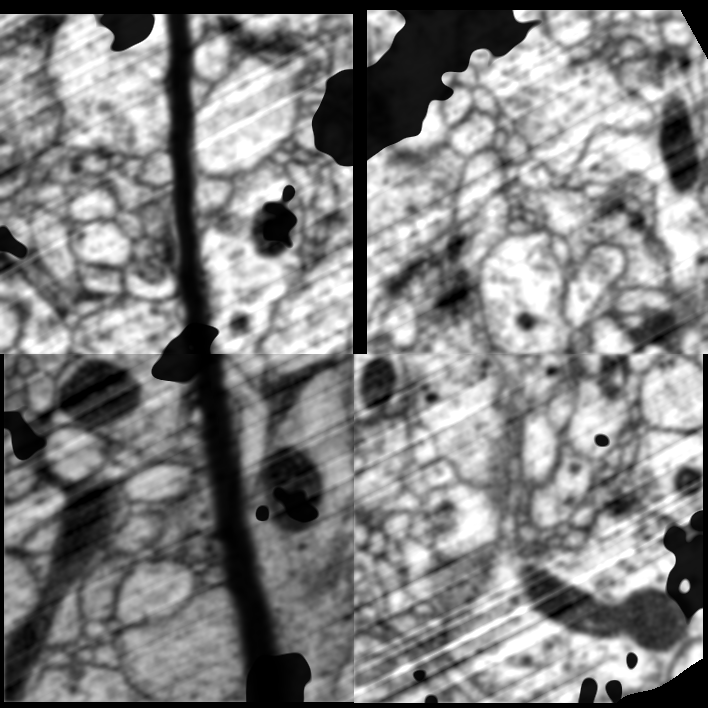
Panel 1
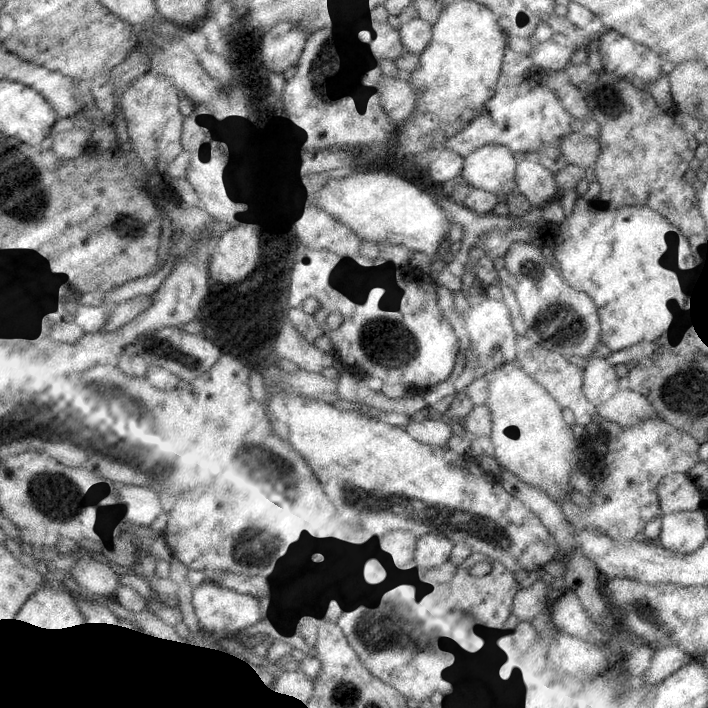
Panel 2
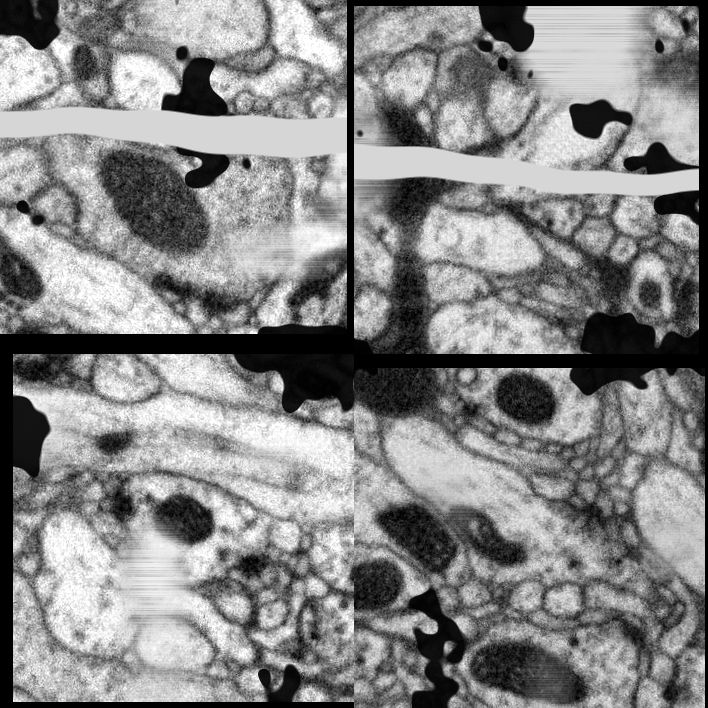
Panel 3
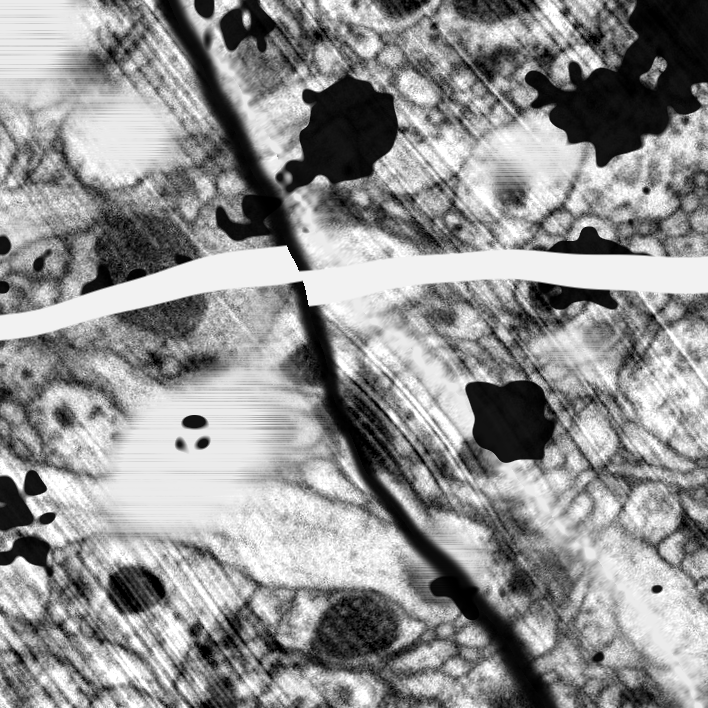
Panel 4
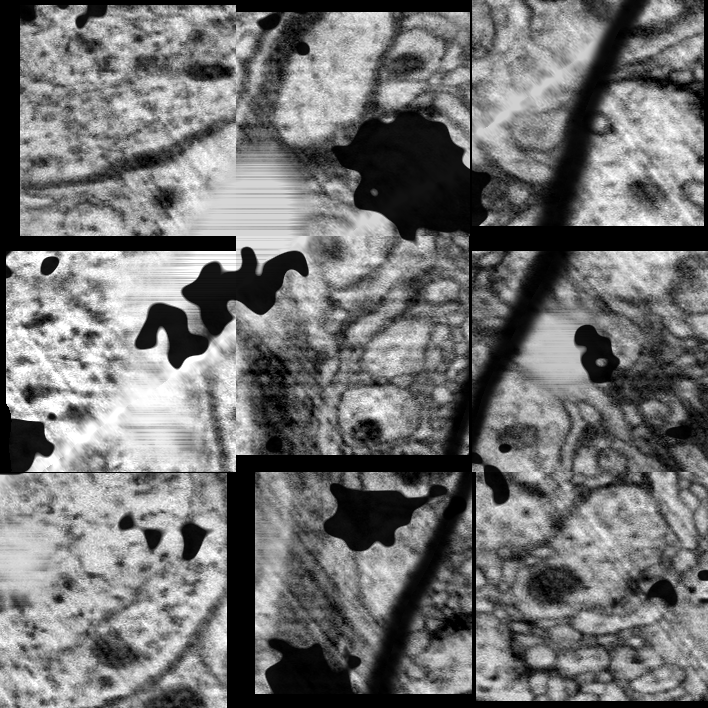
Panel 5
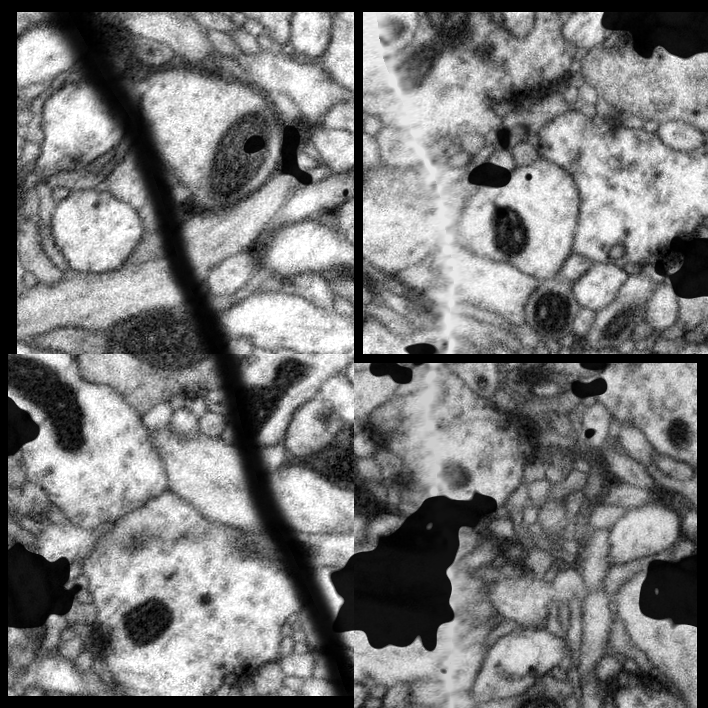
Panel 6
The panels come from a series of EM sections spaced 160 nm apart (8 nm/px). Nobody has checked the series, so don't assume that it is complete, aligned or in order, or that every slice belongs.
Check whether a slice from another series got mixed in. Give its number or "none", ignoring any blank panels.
5

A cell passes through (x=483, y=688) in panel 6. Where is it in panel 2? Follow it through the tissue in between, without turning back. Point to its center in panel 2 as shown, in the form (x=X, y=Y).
(x=430, y=550)

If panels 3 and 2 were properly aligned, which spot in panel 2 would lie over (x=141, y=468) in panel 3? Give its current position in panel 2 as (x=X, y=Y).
(x=11, y=458)

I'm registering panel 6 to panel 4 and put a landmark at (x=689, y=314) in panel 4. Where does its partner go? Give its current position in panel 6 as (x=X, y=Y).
(x=684, y=318)

